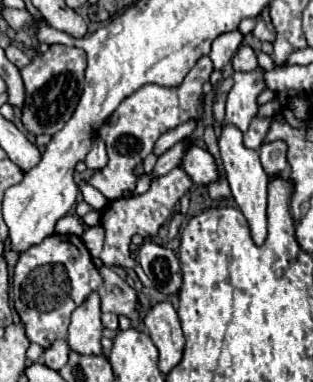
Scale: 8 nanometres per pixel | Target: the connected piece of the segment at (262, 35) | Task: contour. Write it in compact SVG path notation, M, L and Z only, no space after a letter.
M257 19L257 25L253 29L253 35L261 41L275 41L275 27L271 23L265 23L263 19Z

